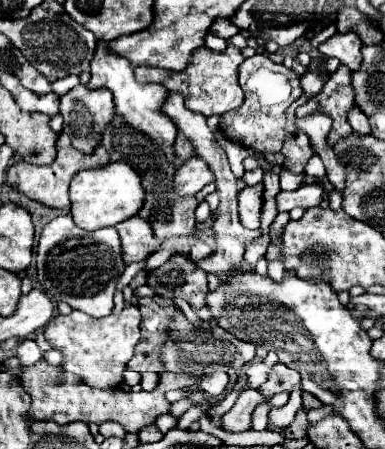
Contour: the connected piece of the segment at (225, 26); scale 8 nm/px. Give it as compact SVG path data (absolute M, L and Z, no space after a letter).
M217 19L213 25L211 25L211 33L217 35L217 37L223 37L223 39L229 39L233 35L239 33L239 29L231 23L231 21L223 21L223 19Z

